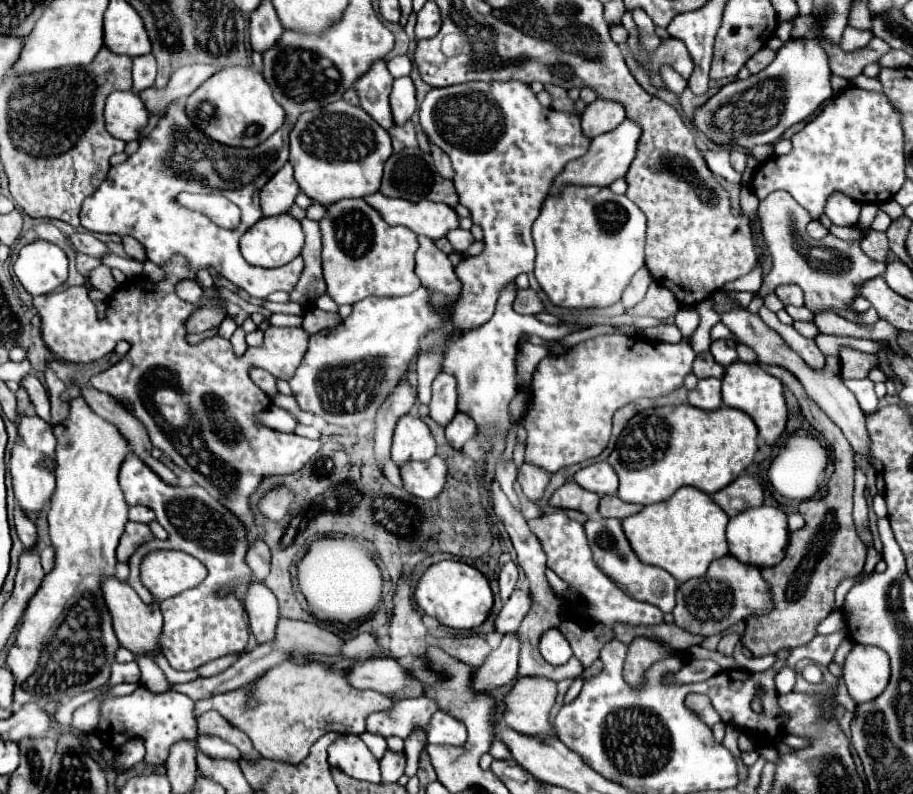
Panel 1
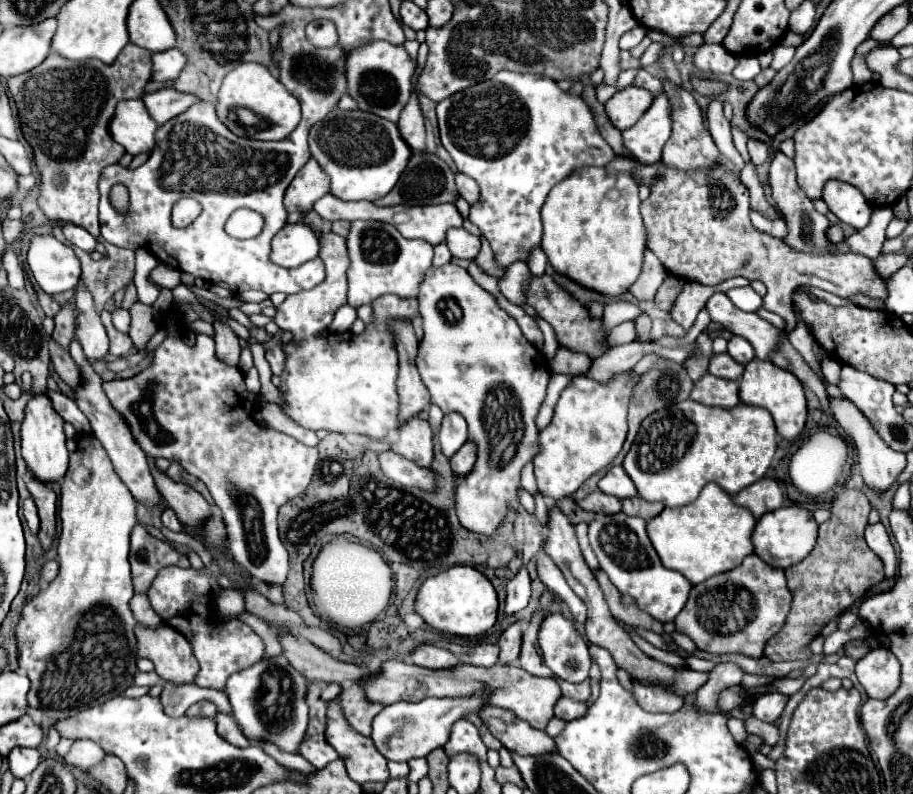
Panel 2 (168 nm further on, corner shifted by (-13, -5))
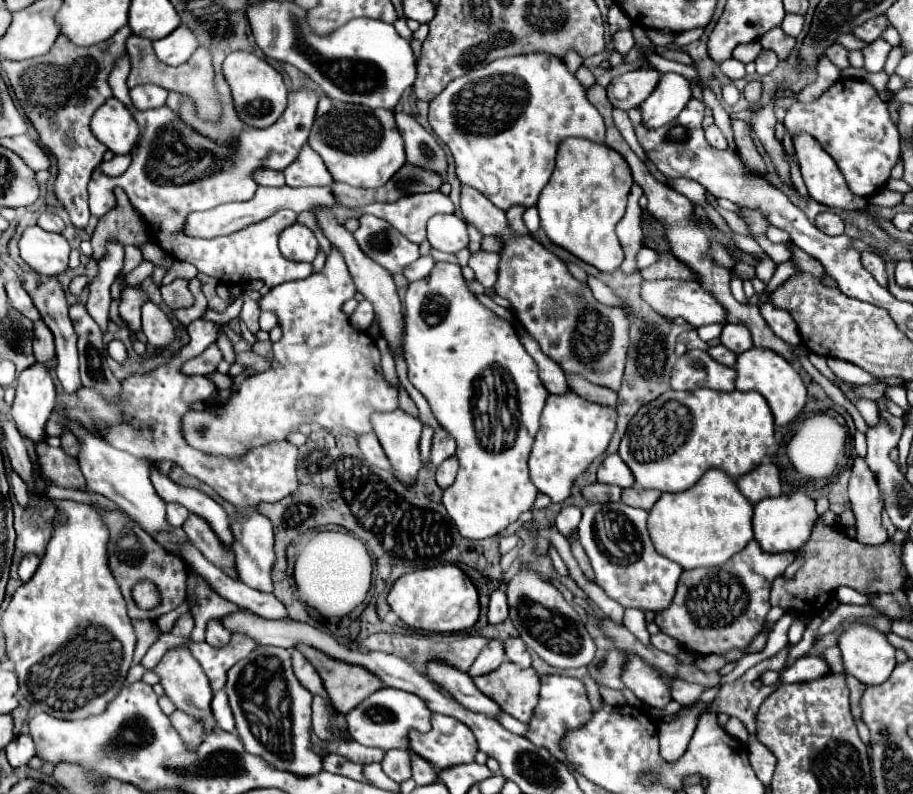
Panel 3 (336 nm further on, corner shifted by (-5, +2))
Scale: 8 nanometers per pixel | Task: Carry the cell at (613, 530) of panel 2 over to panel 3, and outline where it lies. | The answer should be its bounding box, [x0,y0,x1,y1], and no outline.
[577,503,681,611]

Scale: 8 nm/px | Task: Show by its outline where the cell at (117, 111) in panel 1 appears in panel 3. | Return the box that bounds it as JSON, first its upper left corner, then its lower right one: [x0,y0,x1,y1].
[91,97,139,155]

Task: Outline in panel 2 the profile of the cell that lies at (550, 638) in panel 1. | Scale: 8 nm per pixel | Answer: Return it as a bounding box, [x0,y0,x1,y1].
[539,612,591,682]

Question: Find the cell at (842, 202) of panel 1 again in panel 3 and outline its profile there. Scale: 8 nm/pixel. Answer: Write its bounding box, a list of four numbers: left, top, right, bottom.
[793,133,867,211]

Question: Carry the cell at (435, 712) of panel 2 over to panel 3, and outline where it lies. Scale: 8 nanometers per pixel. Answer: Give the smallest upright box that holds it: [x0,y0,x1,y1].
[347,689,431,751]

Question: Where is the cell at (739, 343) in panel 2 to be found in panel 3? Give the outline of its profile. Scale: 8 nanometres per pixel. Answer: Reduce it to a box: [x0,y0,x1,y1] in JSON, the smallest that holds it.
[721,325,753,355]

